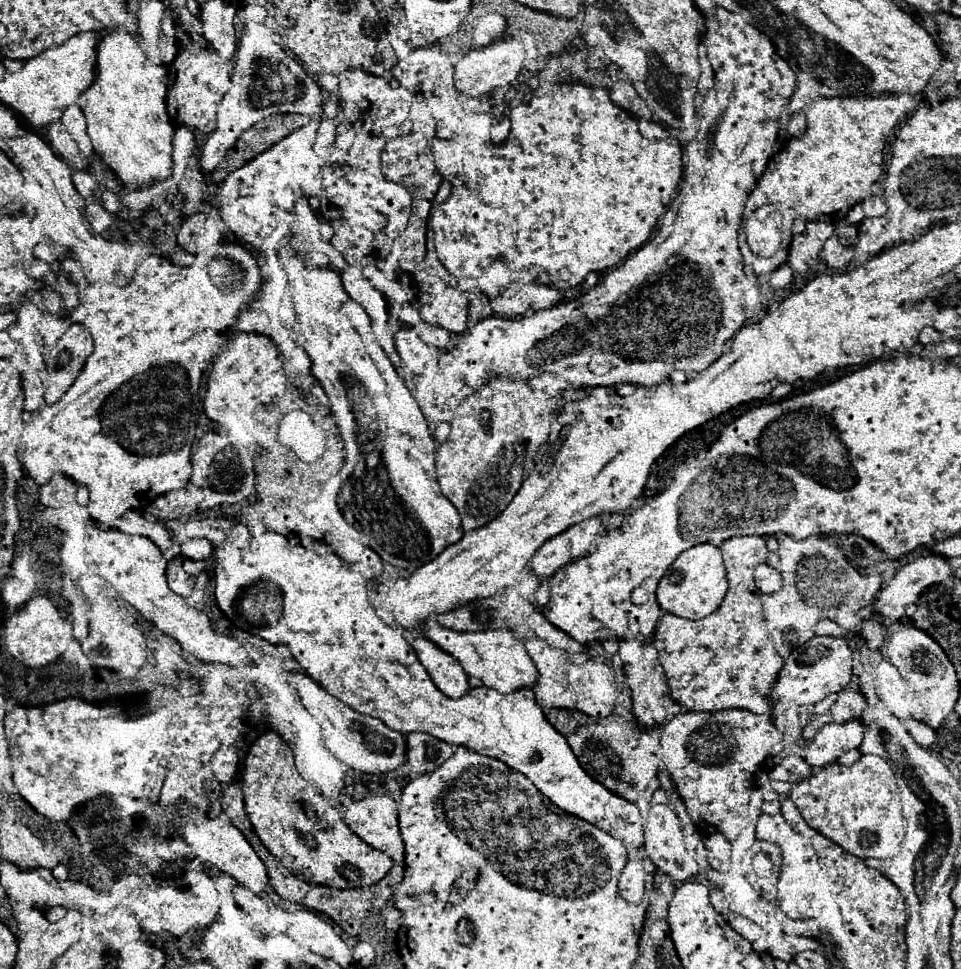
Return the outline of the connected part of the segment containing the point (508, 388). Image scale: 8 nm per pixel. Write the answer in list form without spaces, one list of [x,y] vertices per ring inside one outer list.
[[[512,378],[488,380],[478,392],[466,396],[458,404],[452,420],[452,434],[446,442],[438,446],[436,470],[442,494],[454,504],[454,508],[458,508],[464,532],[488,524],[498,514],[502,514],[502,510],[510,504],[512,496],[522,484],[522,470],[526,460],[536,454],[536,450],[546,442],[550,434],[550,422],[552,422],[550,402],[538,400],[524,380]]]

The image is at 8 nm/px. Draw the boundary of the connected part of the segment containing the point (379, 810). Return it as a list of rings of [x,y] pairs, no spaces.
[[[374,794],[374,796],[366,796],[362,800],[356,800],[356,802],[346,802],[344,806],[340,806],[340,816],[342,816],[344,824],[360,840],[370,844],[372,848],[378,848],[378,850],[386,852],[394,862],[402,862],[404,860],[404,848],[402,848],[400,832],[398,832],[396,802],[394,802],[392,796],[388,796],[388,794]]]

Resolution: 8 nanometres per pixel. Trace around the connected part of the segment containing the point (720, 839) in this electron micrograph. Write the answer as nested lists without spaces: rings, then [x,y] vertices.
[[[712,834],[704,840],[708,848],[708,864],[714,870],[722,870],[730,864],[730,842],[722,834]]]

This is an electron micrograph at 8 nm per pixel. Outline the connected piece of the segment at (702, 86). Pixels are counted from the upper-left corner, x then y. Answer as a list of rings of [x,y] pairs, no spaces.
[[[700,62],[700,78],[698,78],[698,94],[704,94],[712,84],[712,68],[708,62]]]

